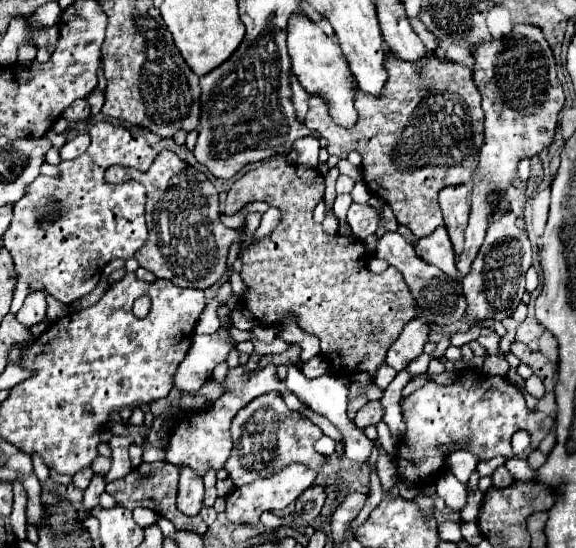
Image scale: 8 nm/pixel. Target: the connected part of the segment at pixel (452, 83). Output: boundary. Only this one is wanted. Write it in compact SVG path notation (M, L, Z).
M393 52L385 54L385 70L389 74L385 82L385 90L381 96L373 98L363 90L355 90L355 110L357 122L351 128L337 126L333 118L329 118L329 104L319 98L309 98L309 112L305 116L305 126L309 130L317 130L327 140L329 154L341 154L357 150L363 156L363 180L373 196L383 198L395 212L397 222L405 224L417 238L429 236L437 226L443 224L441 208L437 202L437 194L441 188L451 184L467 184L475 170L475 156L483 146L483 110L481 110L481 94L477 92L471 70L455 60L443 58L437 52L425 54L417 66L413 62L399 62Z

